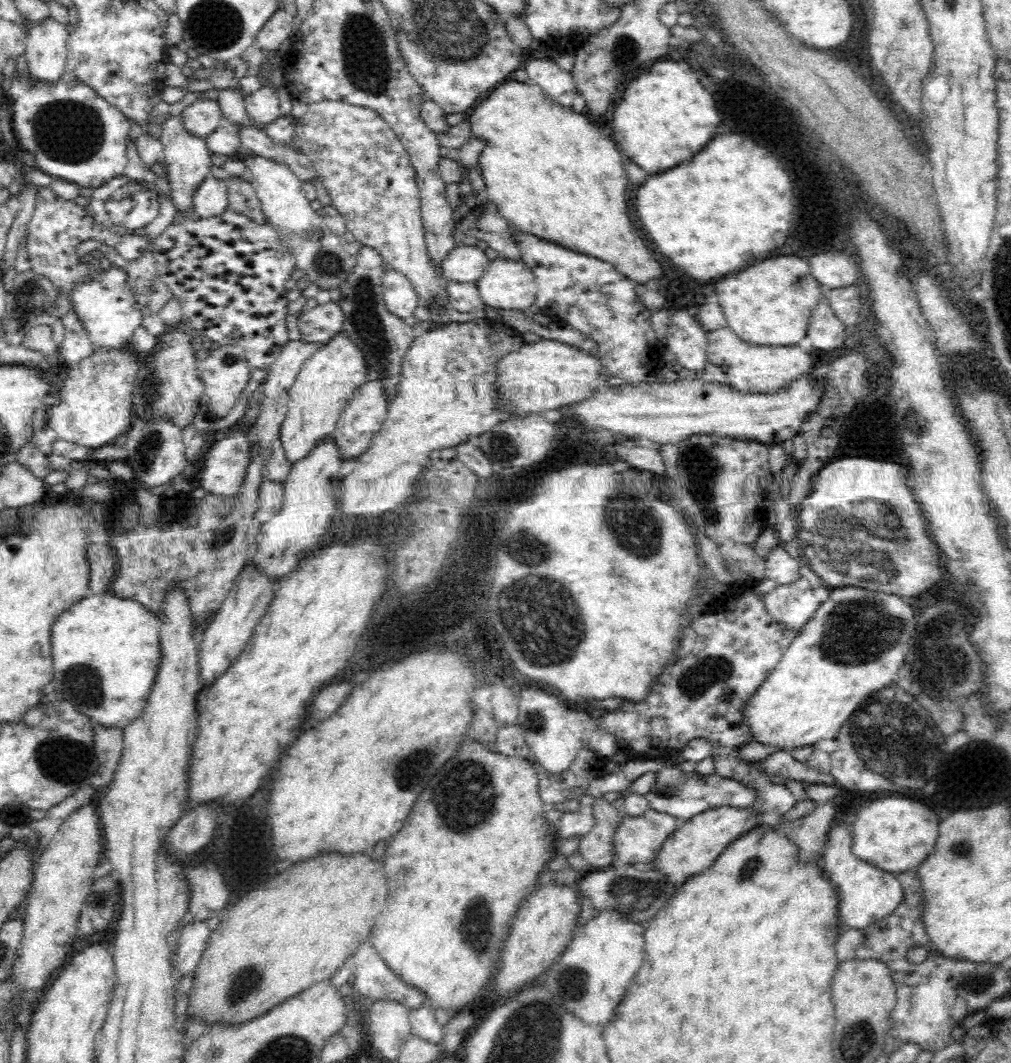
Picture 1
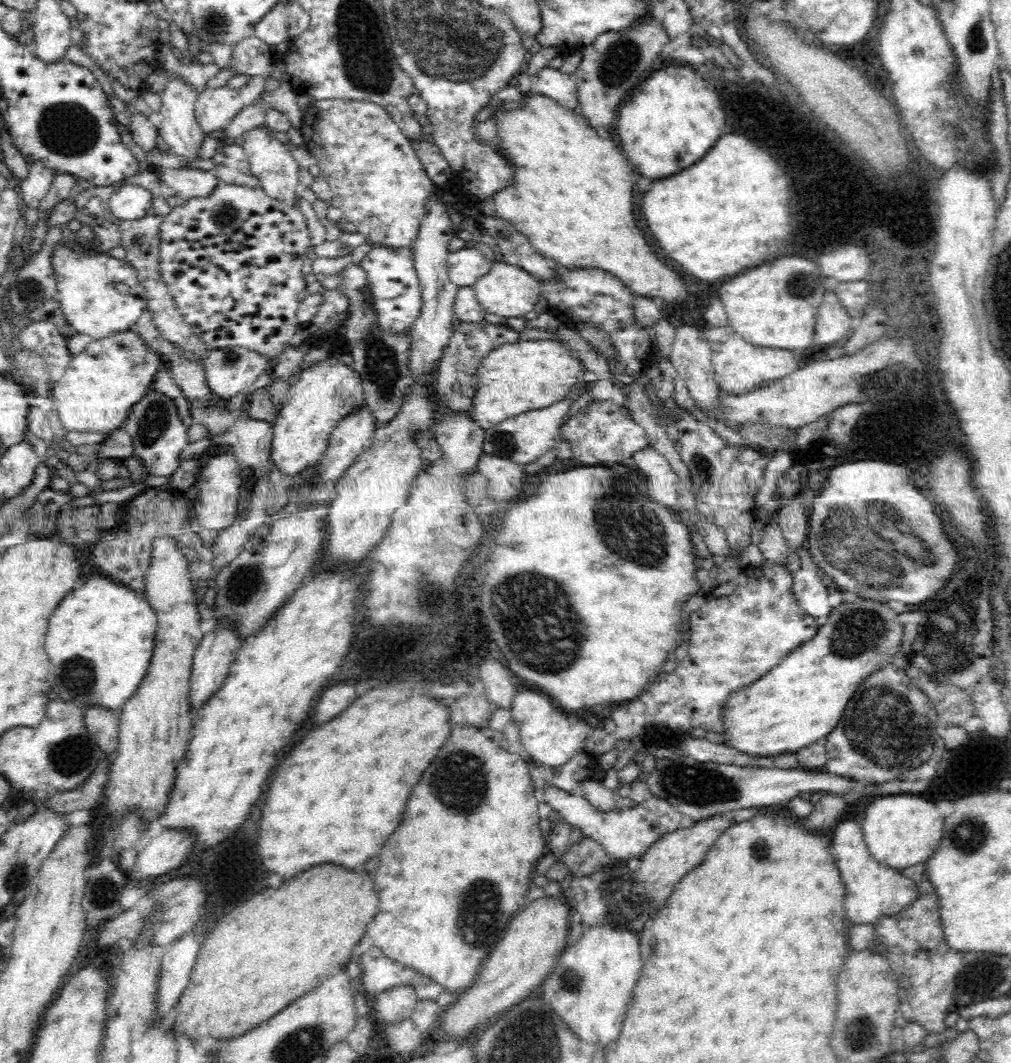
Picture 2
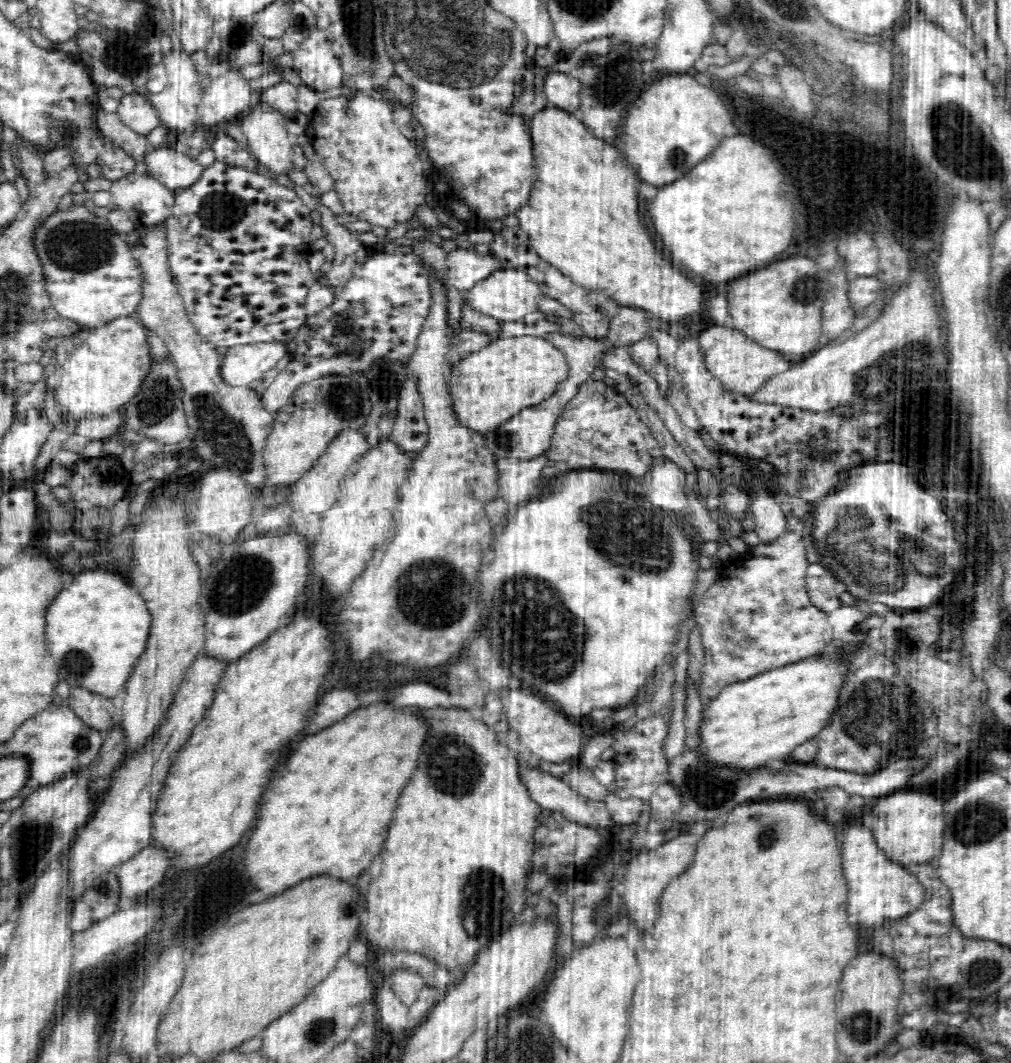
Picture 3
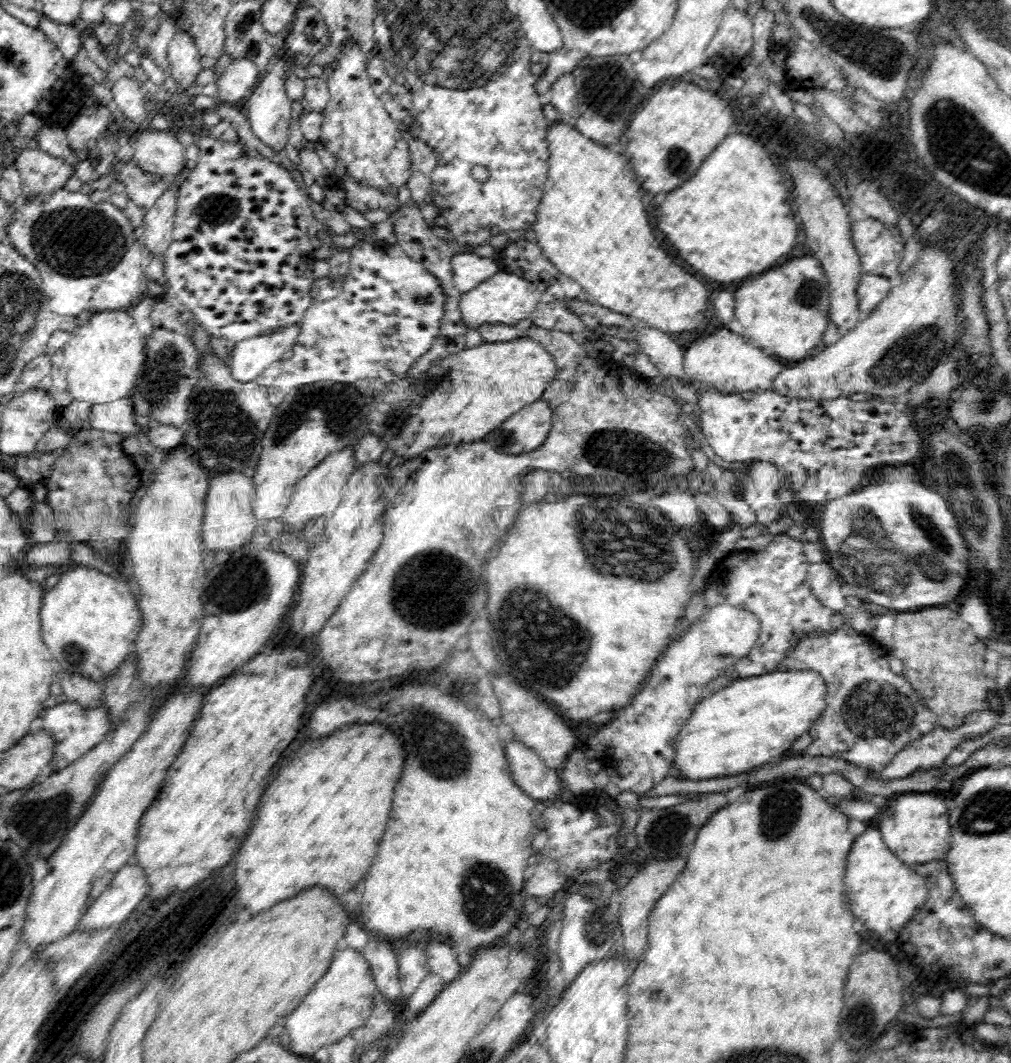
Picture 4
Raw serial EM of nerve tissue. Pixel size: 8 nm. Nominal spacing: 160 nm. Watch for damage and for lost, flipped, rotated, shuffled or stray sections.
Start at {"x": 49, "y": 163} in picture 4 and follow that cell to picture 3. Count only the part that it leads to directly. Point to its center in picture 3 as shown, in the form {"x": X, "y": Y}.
{"x": 8, "y": 315}

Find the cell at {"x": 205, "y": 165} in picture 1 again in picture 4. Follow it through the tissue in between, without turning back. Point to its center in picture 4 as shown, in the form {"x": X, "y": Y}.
{"x": 184, "y": 60}

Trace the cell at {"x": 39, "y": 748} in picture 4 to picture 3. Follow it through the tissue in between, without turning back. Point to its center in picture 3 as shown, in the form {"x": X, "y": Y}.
{"x": 3, "y": 781}

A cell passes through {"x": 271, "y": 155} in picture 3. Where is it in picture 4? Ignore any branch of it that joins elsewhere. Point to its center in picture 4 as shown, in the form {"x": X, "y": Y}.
{"x": 268, "y": 109}

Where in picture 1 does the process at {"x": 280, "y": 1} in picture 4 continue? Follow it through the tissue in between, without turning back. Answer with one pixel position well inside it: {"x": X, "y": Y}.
{"x": 277, "y": 31}

